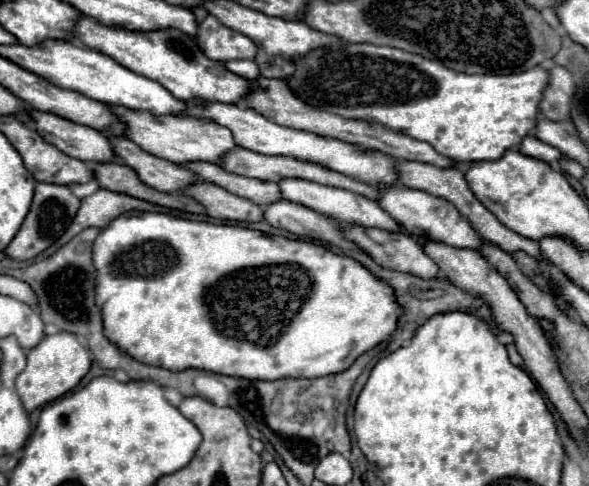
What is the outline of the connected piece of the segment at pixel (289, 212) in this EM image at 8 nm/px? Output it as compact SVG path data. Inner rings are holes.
M278 200L272 202L264 208L264 222L268 222L274 228L284 228L296 236L310 236L314 240L322 240L326 244L334 244L342 250L346 248L354 248L358 250L358 246L346 238L342 238L342 234L338 234L338 226L334 226L334 222L330 222L330 218L306 208L306 206L298 206L290 200Z

